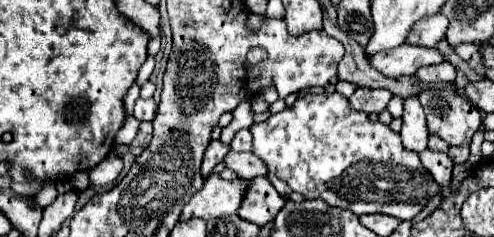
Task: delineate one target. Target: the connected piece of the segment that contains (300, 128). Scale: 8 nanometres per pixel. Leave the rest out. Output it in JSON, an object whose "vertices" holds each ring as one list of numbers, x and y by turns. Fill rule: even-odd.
{"vertices":[[356,89,350,99,338,93,300,97,292,107,286,107,282,113,272,115,268,121,250,127,254,137,252,151,268,165,270,173,286,181,292,191,302,193,304,199,324,199,328,205,350,209,356,215,384,213,398,219,414,219,424,209,428,199,438,193,440,187,420,163,418,153,402,147,398,133,394,133,388,125,382,125,380,121,368,119,368,115,378,115,380,111,384,111,390,99,392,93,386,89]]}

